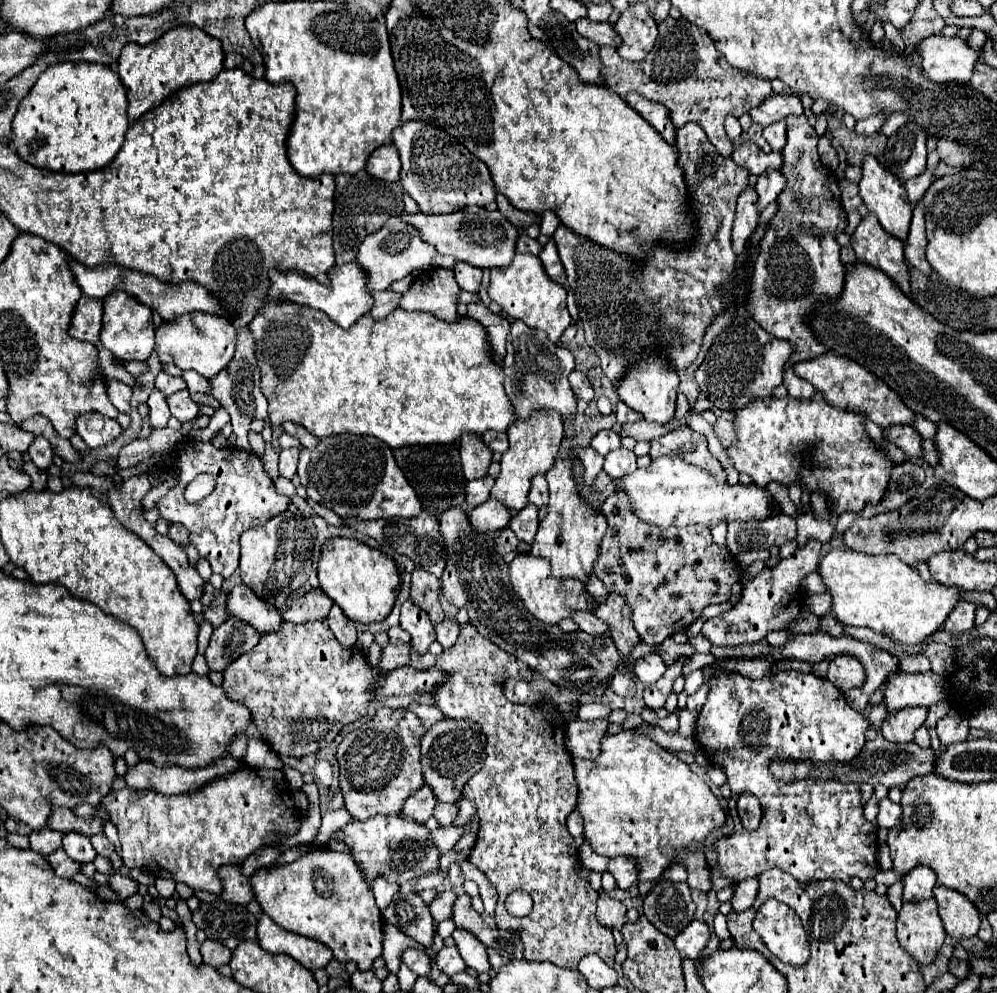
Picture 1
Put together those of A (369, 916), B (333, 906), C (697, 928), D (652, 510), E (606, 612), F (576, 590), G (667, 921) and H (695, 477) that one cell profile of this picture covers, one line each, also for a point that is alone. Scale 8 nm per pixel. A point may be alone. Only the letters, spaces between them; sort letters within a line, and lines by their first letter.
A B
C
D H
E
F
G

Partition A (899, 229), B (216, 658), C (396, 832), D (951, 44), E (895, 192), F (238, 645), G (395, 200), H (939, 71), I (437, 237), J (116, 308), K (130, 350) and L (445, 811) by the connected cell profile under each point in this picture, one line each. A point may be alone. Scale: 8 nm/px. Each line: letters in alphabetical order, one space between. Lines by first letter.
A E
B F
C
D H
G
I
J K
L

